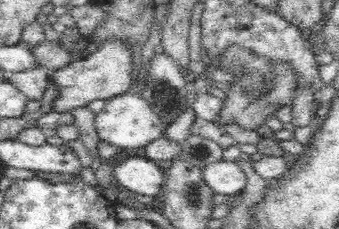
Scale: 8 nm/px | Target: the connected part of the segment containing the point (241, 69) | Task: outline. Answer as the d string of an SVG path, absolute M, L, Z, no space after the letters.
M228 44L219 55L220 70L236 75L237 83L232 83L231 89L226 92L227 98L222 104L222 110L214 124L222 125L234 123L246 130L256 131L258 126L265 124L268 116L274 116L274 110L290 105L298 91L297 74L290 62L271 62L267 58L256 56L237 44Z

